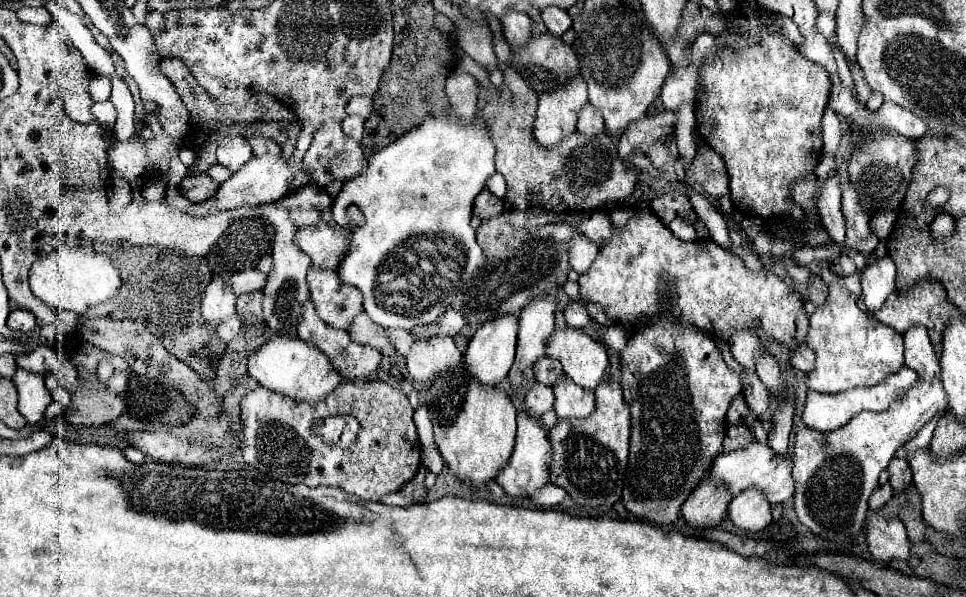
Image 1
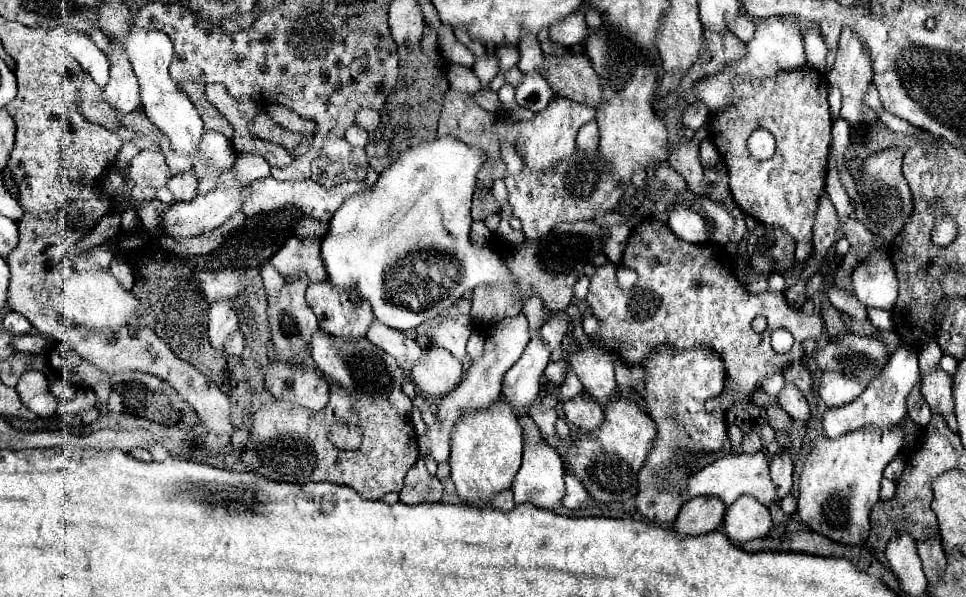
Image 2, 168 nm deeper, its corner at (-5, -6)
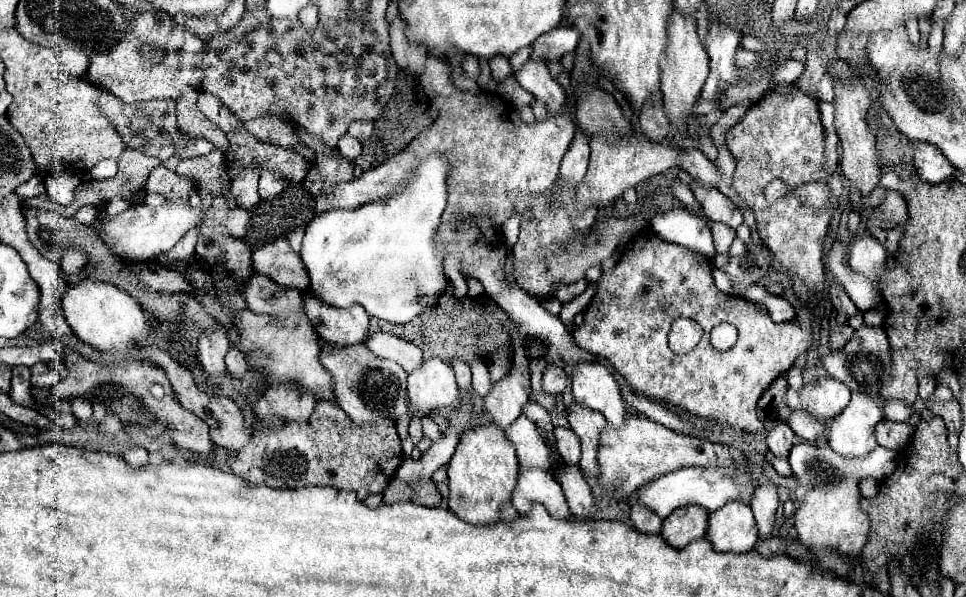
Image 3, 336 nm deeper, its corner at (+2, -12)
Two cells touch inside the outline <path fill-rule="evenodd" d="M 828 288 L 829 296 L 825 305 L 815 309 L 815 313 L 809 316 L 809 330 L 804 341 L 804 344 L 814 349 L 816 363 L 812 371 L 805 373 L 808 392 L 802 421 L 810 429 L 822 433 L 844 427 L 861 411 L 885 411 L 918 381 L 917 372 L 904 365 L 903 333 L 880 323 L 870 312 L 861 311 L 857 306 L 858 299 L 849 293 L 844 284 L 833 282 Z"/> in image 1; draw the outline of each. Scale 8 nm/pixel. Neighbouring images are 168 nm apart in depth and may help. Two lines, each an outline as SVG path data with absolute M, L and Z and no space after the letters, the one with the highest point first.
M831 283L828 286L828 297L825 305L815 309L815 313L809 316L809 327L805 343L816 354L816 363L814 369L806 372L807 390L817 391L819 393L836 394L842 391L848 391L856 387L872 387L880 381L885 380L900 366L904 365L904 338L903 333L898 332L890 325L880 323L870 312L864 313L857 306L856 297L851 295L842 283Z
M902 365L899 370L887 375L885 380L880 381L872 387L856 387L836 394L808 390L802 421L810 429L822 431L822 433L835 431L835 429L844 427L845 424L853 419L855 415L861 413L861 411L880 412L890 408L891 404L894 404L895 400L898 400L904 393L908 392L908 389L911 389L911 386L917 381L917 372L907 367L907 365Z

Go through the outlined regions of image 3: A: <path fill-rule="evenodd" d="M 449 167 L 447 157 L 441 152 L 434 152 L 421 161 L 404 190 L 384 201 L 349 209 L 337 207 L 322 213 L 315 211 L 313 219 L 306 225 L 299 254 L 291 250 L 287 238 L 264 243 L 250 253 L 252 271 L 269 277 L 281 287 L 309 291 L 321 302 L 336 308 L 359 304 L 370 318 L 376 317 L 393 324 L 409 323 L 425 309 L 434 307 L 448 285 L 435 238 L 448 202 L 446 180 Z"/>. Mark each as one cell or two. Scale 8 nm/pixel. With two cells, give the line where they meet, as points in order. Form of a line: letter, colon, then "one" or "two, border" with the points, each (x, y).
A: two, border (299, 254), (302, 265), (308, 275), (308, 290)

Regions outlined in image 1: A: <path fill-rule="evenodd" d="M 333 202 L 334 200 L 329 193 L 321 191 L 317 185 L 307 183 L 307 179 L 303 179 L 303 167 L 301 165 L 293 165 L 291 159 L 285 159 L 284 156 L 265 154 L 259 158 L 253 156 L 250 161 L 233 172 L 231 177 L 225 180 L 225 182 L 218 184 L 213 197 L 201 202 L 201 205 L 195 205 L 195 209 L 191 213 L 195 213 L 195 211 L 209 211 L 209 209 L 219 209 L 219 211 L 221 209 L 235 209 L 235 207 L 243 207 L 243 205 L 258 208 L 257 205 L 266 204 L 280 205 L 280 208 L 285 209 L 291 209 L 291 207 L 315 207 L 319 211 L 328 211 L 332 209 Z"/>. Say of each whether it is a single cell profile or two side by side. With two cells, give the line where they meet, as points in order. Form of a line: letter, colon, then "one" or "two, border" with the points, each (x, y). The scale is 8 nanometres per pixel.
A: two, border (306, 183), (292, 189), (273, 203)

